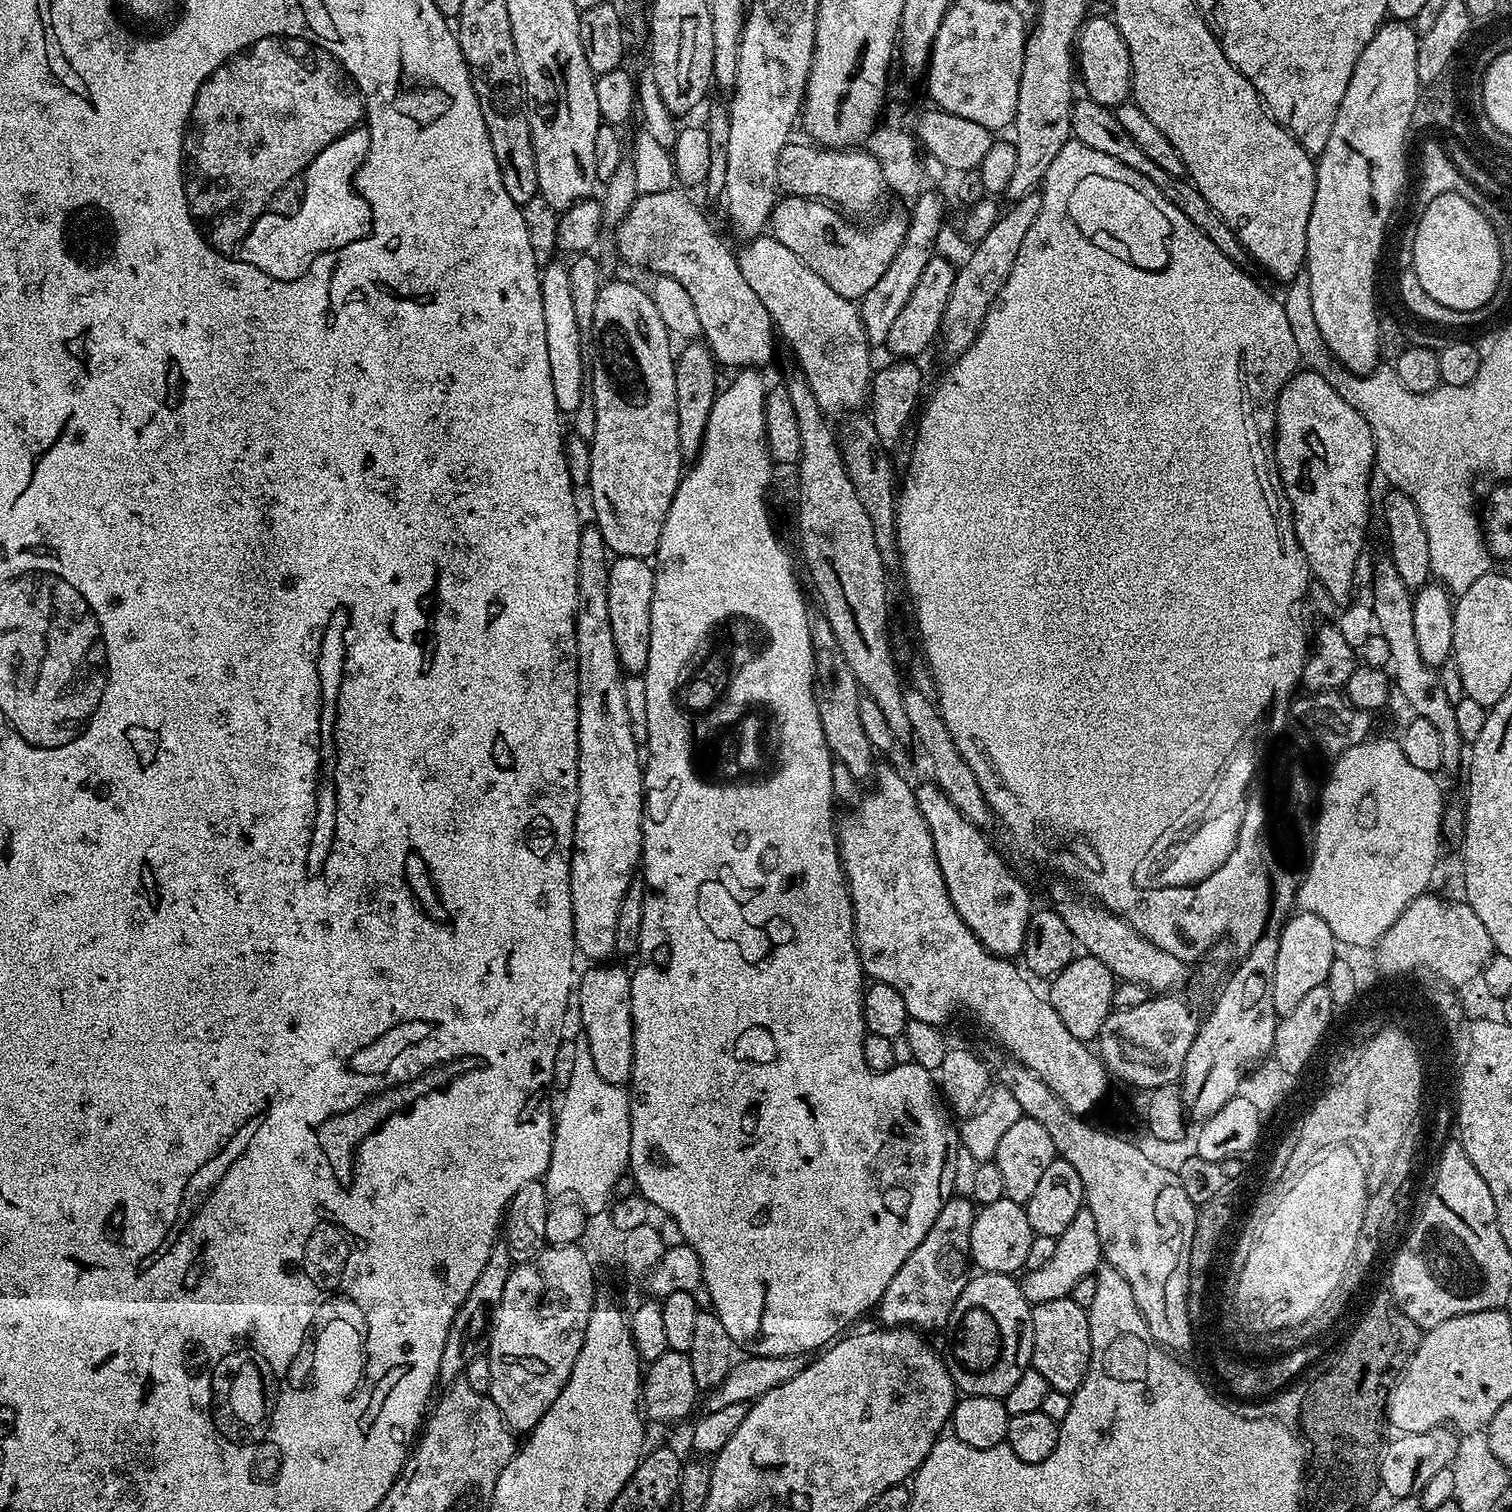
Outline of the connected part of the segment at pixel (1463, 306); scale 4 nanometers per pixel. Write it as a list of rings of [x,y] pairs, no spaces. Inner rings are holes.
[[[1456,193],[1442,194],[1422,208],[1420,221],[1416,224],[1416,237],[1412,240],[1410,266],[1418,274],[1418,282],[1434,302],[1450,306],[1450,310],[1463,312],[1478,310],[1492,300],[1500,286],[1500,275],[1506,265],[1500,257],[1500,240],[1496,237],[1494,224],[1484,216],[1478,205],[1472,205]]]

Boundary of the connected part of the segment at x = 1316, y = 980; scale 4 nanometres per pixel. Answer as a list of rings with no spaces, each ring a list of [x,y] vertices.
[[[1300,910],[1288,917],[1287,924],[1280,932],[1274,962],[1272,1001],[1277,1017],[1290,1014],[1290,1010],[1294,1010],[1294,1006],[1298,1006],[1299,1000],[1309,990],[1314,990],[1314,986],[1327,981],[1330,966],[1338,959],[1336,944],[1338,944],[1337,936],[1330,930],[1330,926],[1326,926],[1326,922],[1322,918],[1318,918],[1318,914]]]

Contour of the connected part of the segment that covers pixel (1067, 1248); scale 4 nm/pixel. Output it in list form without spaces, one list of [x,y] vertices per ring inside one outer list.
[[[1085,1206],[1078,1210],[1078,1214],[1074,1214],[1074,1222],[1069,1228],[1056,1237],[1054,1255],[1051,1256],[1050,1262],[1046,1262],[1042,1270],[1027,1270],[1023,1273],[1020,1289],[1024,1291],[1028,1303],[1033,1306],[1042,1302],[1054,1302],[1063,1296],[1071,1297],[1079,1280],[1093,1275],[1101,1264],[1102,1253],[1098,1230],[1094,1226],[1094,1214],[1090,1214],[1090,1210]]]

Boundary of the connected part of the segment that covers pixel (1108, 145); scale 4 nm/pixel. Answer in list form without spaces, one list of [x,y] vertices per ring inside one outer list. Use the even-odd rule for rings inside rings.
[[[1087,98],[1077,99],[1072,105],[1072,135],[1078,142],[1090,146],[1090,150],[1110,154],[1110,158],[1118,158],[1118,162],[1122,162],[1122,166],[1130,166],[1130,170],[1138,170],[1138,174],[1142,174],[1150,182],[1154,182],[1154,186],[1158,186],[1158,190],[1163,196],[1171,204],[1178,206],[1178,210],[1182,210],[1182,214],[1186,214],[1186,218],[1190,218],[1190,222],[1194,222],[1194,226],[1198,226],[1198,230],[1202,234],[1206,234],[1206,238],[1210,238],[1210,242],[1214,242],[1214,246],[1218,246],[1218,250],[1222,250],[1222,254],[1226,254],[1226,258],[1230,258],[1238,265],[1245,263],[1244,247],[1238,242],[1234,230],[1230,230],[1230,226],[1226,226],[1226,222],[1218,214],[1218,210],[1214,210],[1214,206],[1210,206],[1210,202],[1206,202],[1206,198],[1202,198],[1202,194],[1194,187],[1191,180],[1184,176],[1166,174],[1166,170],[1162,170],[1162,166],[1150,162],[1150,158],[1146,158],[1146,154],[1142,154],[1138,142],[1134,142],[1134,138],[1130,138],[1130,134],[1126,134],[1122,122],[1116,120],[1116,113],[1113,109]]]

